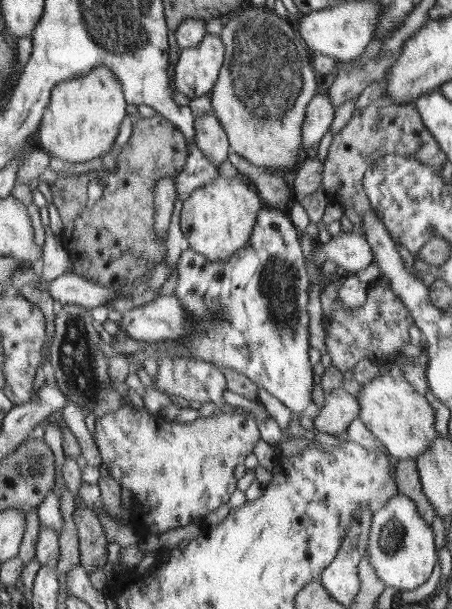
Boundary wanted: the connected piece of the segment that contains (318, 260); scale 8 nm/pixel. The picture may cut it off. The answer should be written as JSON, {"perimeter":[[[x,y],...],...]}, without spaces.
{"perimeter":[[[357,230],[339,234],[339,237],[332,238],[326,244],[317,241],[313,246],[311,259],[313,265],[320,269],[327,261],[333,261],[345,275],[356,274],[357,271],[367,268],[371,262],[375,262],[373,249]]]}

